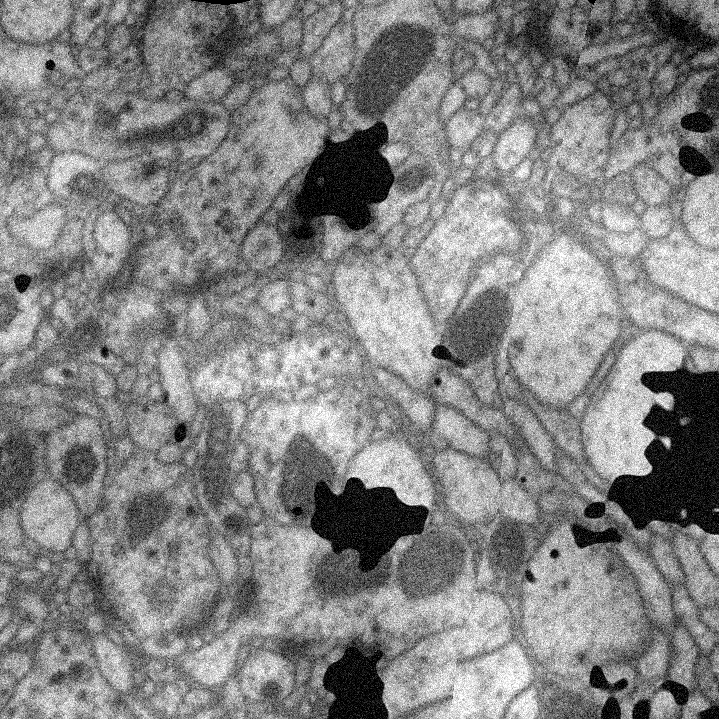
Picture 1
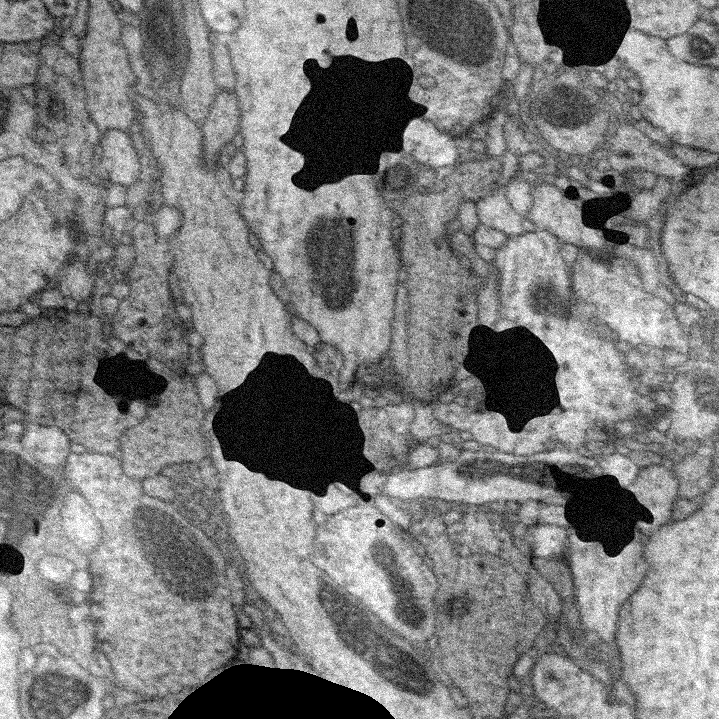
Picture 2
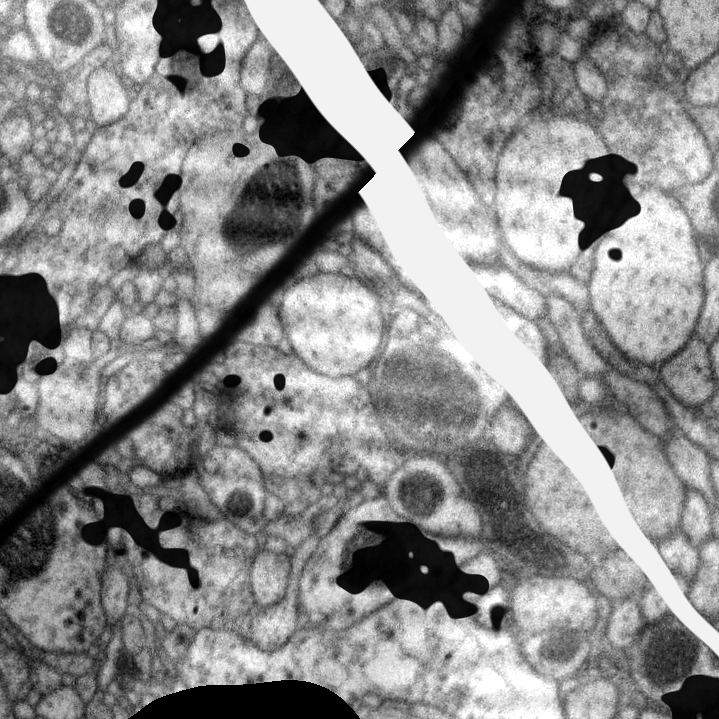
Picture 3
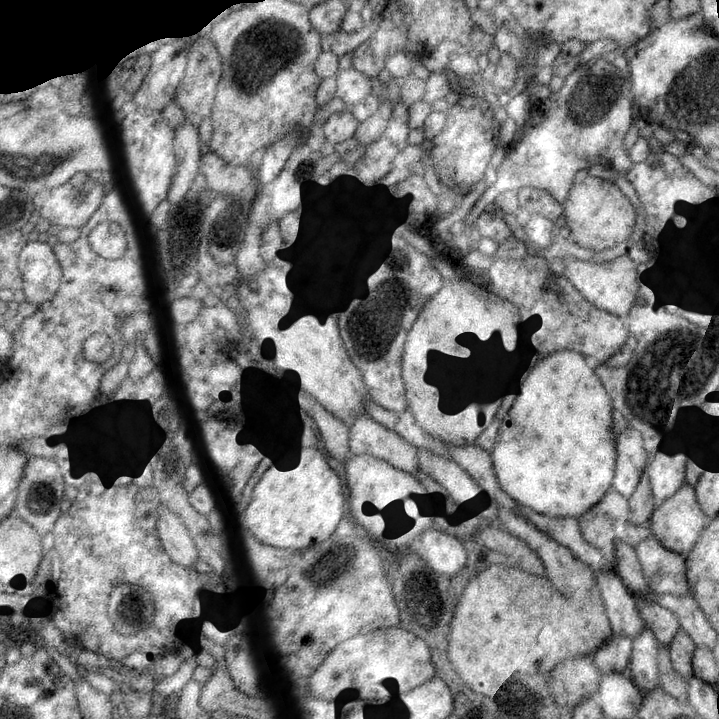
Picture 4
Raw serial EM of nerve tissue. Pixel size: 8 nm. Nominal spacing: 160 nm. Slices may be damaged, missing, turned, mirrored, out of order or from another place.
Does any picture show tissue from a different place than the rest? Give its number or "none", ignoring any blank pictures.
2

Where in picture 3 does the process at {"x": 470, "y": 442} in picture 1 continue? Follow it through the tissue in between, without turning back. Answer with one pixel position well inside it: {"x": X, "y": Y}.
{"x": 501, "y": 284}

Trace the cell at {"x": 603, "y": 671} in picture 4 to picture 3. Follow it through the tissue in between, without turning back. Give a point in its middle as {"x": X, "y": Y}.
{"x": 676, "y": 553}

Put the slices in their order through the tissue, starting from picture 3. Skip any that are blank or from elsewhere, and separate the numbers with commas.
3, 4, 1

